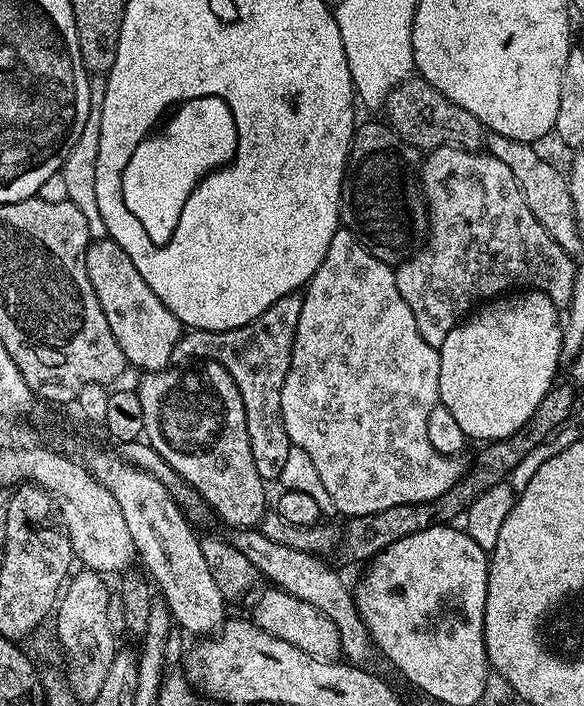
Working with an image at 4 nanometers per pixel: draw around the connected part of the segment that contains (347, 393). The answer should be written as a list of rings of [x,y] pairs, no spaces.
[[[343,226],[336,229],[334,238],[330,242],[330,250],[326,250],[326,258],[322,262],[322,266],[312,275],[310,283],[307,285],[306,293],[308,297],[303,297],[304,317],[300,323],[300,341],[296,347],[295,369],[288,375],[288,379],[284,381],[284,389],[280,395],[280,402],[278,405],[278,416],[284,419],[282,430],[287,434],[289,441],[295,447],[306,450],[306,454],[310,454],[310,458],[314,458],[314,466],[318,466],[318,474],[322,478],[322,486],[326,486],[326,490],[332,499],[332,508],[335,511],[340,511],[344,518],[351,518],[354,516],[365,516],[366,514],[374,514],[378,510],[390,510],[390,506],[402,506],[403,504],[413,504],[414,502],[430,502],[431,500],[439,500],[440,497],[446,495],[447,492],[453,491],[461,483],[462,477],[465,475],[464,468],[459,463],[459,459],[445,456],[443,452],[439,452],[430,444],[430,434],[428,433],[428,423],[430,418],[426,418],[426,410],[434,410],[435,404],[430,396],[422,394],[422,400],[418,402],[410,402],[410,412],[412,416],[392,416],[394,412],[394,402],[380,402],[376,400],[372,394],[372,384],[366,380],[366,346],[368,340],[372,344],[372,328],[376,322],[376,316],[372,316],[370,312],[376,312],[378,308],[386,308],[386,306],[396,306],[398,308],[398,282],[396,281],[396,274],[393,265],[382,262],[378,258],[374,258],[374,254],[360,241],[359,238],[353,234],[351,228]]]

